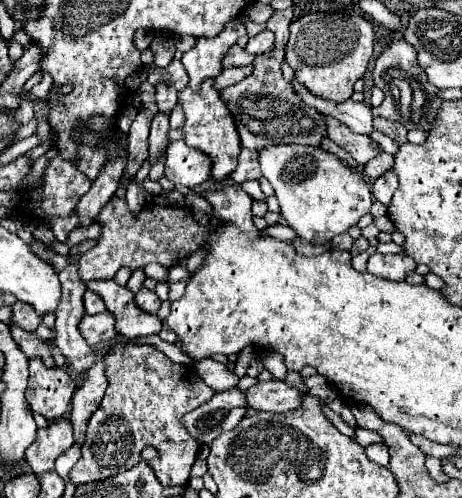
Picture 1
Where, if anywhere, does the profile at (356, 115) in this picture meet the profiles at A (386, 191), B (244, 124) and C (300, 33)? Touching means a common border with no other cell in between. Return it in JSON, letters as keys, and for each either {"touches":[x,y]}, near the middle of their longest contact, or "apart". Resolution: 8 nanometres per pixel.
{"A":"apart","B":{"touches":[304,103]},"C":{"touches":[318,95]}}

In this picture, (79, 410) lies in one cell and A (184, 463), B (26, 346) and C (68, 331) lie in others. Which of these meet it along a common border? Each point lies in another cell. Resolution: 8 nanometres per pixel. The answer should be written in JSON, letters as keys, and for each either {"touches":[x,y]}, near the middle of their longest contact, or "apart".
{"A":{"touches":[100,401]},"B":"apart","C":{"touches":[91,365]}}

